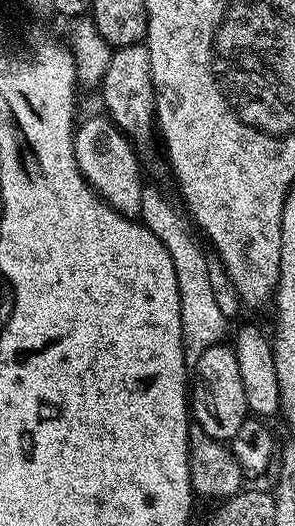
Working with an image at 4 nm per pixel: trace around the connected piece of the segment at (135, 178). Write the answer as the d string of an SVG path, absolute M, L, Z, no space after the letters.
M101 117L90 118L83 126L81 123L77 127L74 135L76 164L90 187L112 208L116 208L118 214L138 216L144 179L138 171L138 158L134 155L135 147L109 117Z

